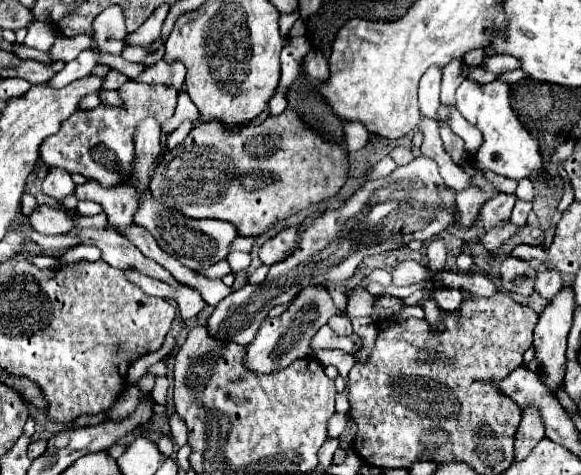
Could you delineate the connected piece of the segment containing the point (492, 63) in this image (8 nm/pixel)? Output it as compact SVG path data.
M497 55L497 57L489 57L487 61L483 61L483 67L487 71L493 71L493 73L507 73L507 71L513 71L517 67L521 67L521 61L513 55Z

